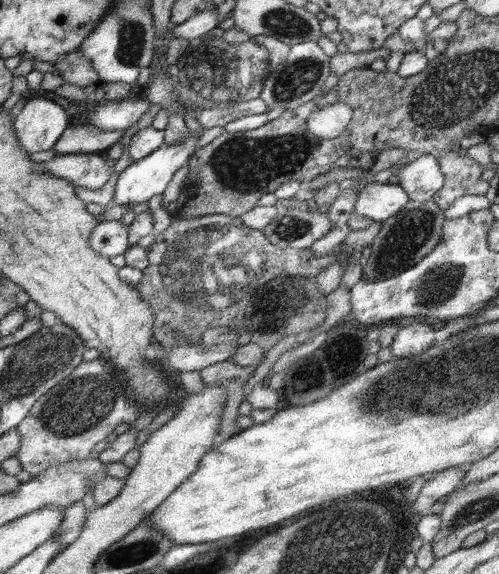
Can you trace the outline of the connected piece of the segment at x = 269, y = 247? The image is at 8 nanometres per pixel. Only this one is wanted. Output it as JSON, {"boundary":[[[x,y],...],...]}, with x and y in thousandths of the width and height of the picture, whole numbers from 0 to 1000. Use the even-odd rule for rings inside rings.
{"boundary":[[[417,373],[397,378],[345,380],[339,395],[313,409],[311,423],[293,432],[297,463],[271,502],[305,537],[311,561],[307,578],[317,598],[343,606],[369,594],[401,596],[405,582],[423,571],[459,568],[475,577],[487,563],[489,538],[513,503],[561,481],[633,483],[639,474],[679,458],[675,446],[637,448],[621,432],[559,432],[521,401],[497,395],[477,376]]]}

